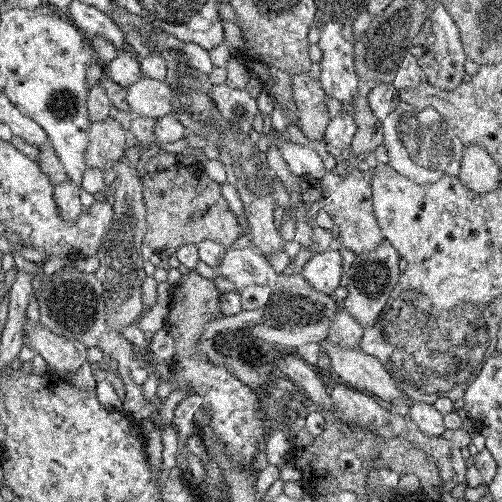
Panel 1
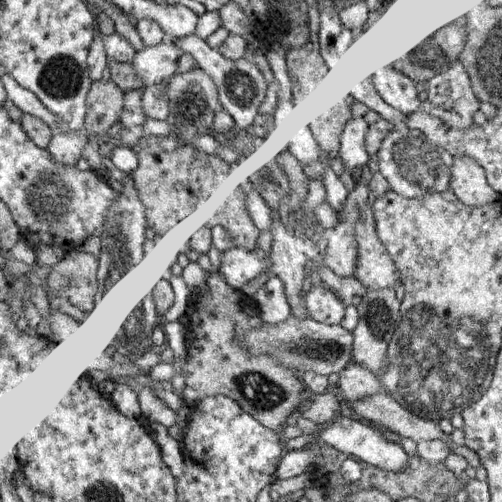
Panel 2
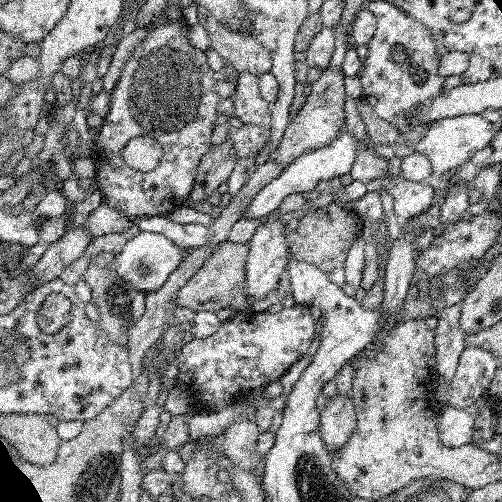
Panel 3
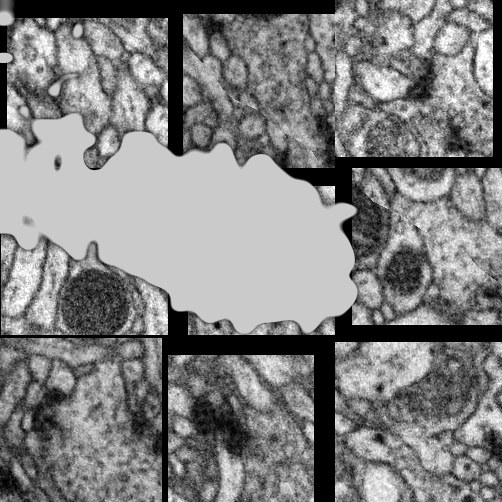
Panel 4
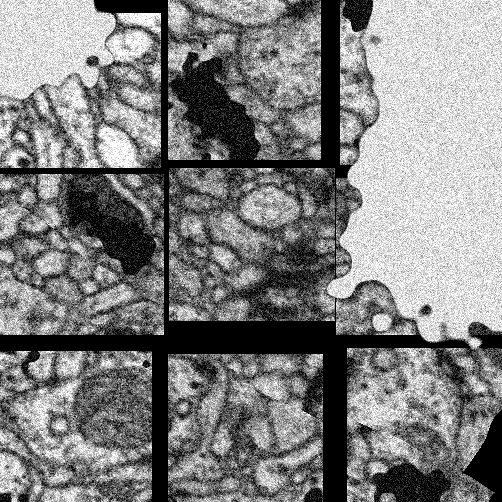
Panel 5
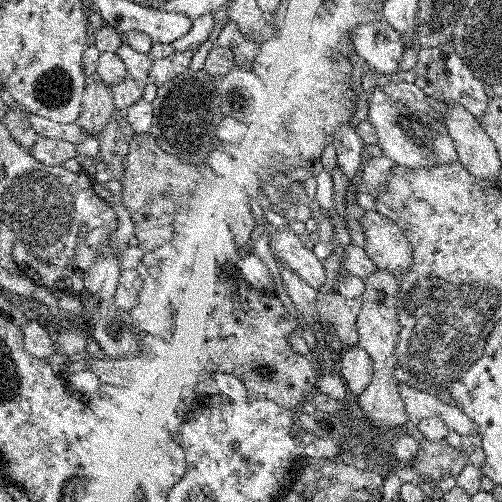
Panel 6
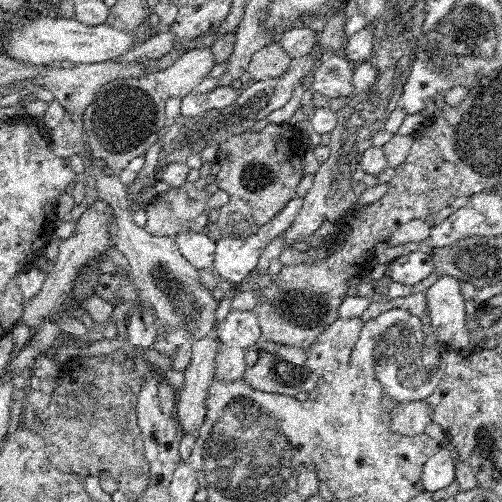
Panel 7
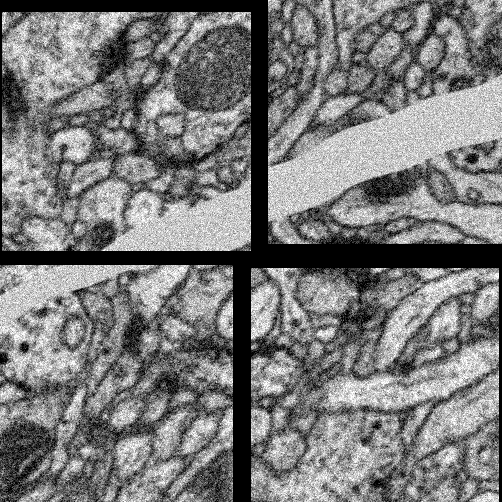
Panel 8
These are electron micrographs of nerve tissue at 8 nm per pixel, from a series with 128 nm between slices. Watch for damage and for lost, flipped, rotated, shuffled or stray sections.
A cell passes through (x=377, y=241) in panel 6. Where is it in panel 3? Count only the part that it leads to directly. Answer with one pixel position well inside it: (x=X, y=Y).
(x=337, y=421)

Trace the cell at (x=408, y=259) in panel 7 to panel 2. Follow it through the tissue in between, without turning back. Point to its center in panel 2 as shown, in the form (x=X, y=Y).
(x=353, y=151)

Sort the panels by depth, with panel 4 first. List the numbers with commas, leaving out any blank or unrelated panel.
4, 7, 1, 2, 6, 5, 8, 3

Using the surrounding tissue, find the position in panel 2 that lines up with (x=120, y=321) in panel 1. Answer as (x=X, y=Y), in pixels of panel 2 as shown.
(x=137, y=316)

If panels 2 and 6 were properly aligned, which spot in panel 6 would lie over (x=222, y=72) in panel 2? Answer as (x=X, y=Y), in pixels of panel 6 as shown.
(x=211, y=83)

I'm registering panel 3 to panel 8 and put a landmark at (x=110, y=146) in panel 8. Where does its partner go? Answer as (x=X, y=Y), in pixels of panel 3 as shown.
(x=90, y=200)

